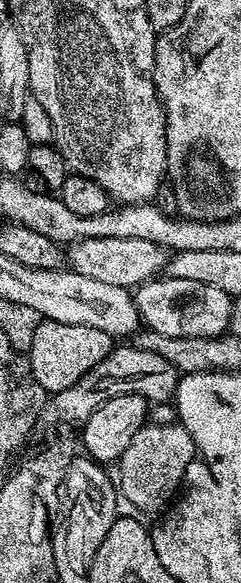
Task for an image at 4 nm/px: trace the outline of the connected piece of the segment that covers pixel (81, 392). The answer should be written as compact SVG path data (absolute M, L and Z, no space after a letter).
M119 344L92 373L81 377L75 385L63 392L52 395L46 403L42 419L45 424L69 424L77 428L84 425L107 399L124 393L137 393L153 404L170 403L177 393L180 379L178 370L157 353L139 349L135 344Z

